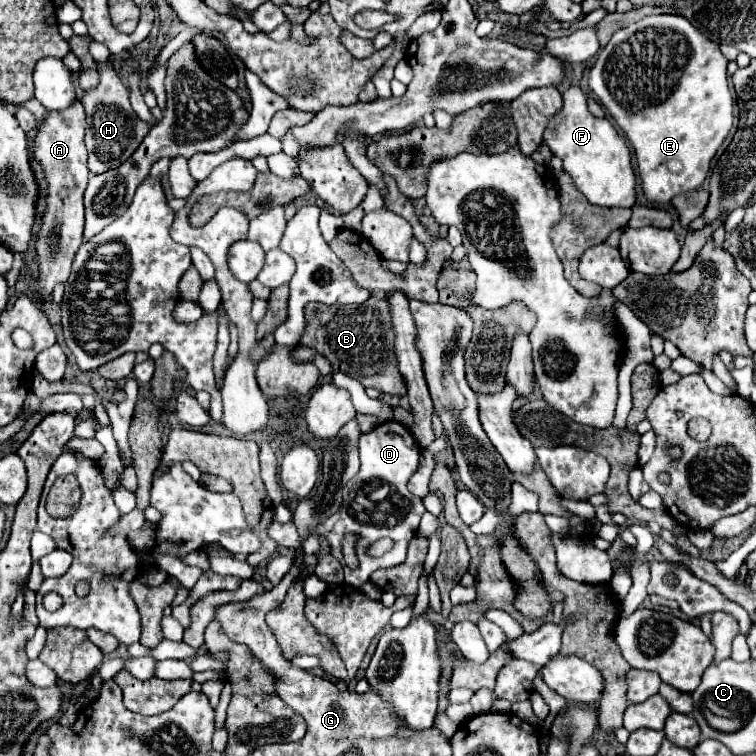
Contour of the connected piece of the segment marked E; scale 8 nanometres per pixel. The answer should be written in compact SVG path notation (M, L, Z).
M650 15L650 17L644 17L636 23L630 23L628 27L624 29L618 29L610 43L600 49L598 53L598 59L594 63L594 67L590 69L590 89L594 93L594 97L610 111L610 115L616 119L618 127L628 135L632 147L634 147L634 153L636 153L636 163L638 163L638 173L642 177L642 191L644 191L644 197L648 201L648 205L654 205L654 207L662 207L666 203L670 203L672 197L676 195L682 195L686 191L694 191L698 189L708 171L710 171L710 161L712 157L716 155L716 151L720 149L722 141L728 137L730 129L732 129L732 121L734 121L734 101L732 101L732 93L730 93L730 87L728 87L728 75L726 75L726 65L728 65L728 59L720 53L718 45L710 39L706 39L688 19L684 19L682 15Z

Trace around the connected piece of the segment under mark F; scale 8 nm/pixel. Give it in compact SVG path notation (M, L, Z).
M568 87L562 93L562 109L548 119L544 145L552 155L560 157L564 171L574 179L586 199L600 207L632 207L636 179L630 163L630 149L608 119L590 115L586 97L580 87Z

